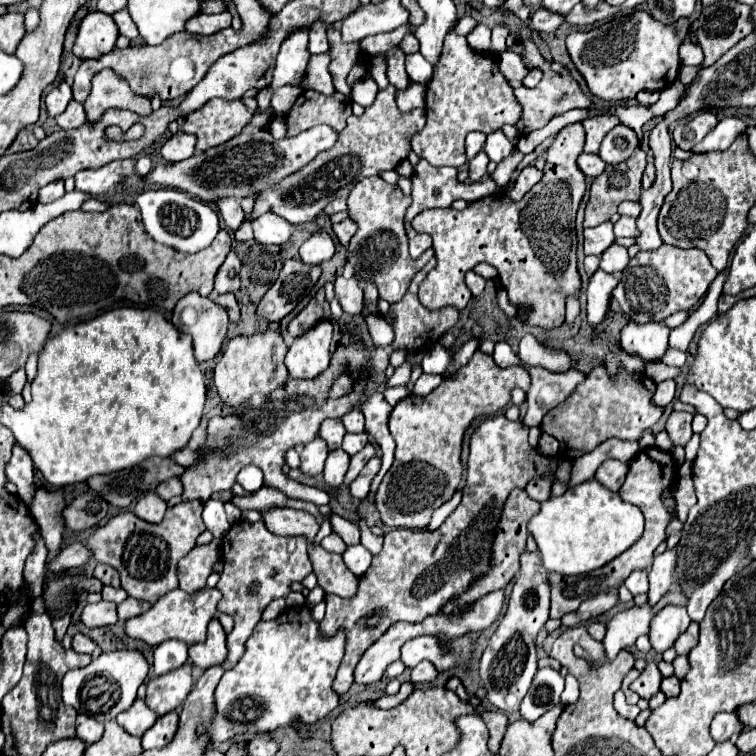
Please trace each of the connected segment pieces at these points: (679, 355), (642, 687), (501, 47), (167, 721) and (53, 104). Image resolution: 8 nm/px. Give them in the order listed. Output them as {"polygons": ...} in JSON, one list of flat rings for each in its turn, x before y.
{"polygons":[[[668,348,668,352,662,356,662,362,668,364,668,366,684,366,686,364,686,352,682,350,676,350,676,348]],[[654,662,648,664,648,668,640,674,640,680,636,680,632,684,632,690,640,694,640,698,650,700,652,696,656,696,660,692,660,682,662,682,662,674,658,670,658,666]],[[496,26,492,30,492,46,494,46,496,52,504,52,508,48,506,38,508,38,508,30,504,26]],[[168,712,156,720,156,724,142,736,144,750,164,748,172,742,172,736,176,736,178,728,178,712]],[[60,82,48,96,46,96,46,108,48,108,48,116,58,116,60,112,66,110,68,102,72,100,72,90,66,82]]]}

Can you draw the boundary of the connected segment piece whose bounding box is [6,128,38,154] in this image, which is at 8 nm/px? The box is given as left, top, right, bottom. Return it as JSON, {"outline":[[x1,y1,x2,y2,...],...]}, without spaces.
{"outline":[[24,128,24,130,20,130,20,134,16,136,16,140,12,142,12,146,6,152,14,154,14,152,22,152,22,150,32,150,32,148,36,148,36,144,38,144,38,140,32,134,32,130]]}

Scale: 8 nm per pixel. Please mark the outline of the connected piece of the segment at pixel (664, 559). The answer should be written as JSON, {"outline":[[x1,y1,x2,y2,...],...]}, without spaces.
{"outline":[[666,550,660,556,654,556,654,564,650,568,650,590,648,590,648,604,654,606,664,592,672,586,672,574,676,566,676,552]]}

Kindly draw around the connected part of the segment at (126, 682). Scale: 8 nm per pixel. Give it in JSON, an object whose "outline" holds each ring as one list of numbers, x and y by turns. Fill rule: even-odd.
{"outline":[[120,648,112,652,102,652,86,668,72,670,62,680,62,700,66,706,72,706,76,712,94,716,98,722,108,722,116,718,118,712,130,708,136,700,138,686,148,676,150,664,142,652,134,648]]}

